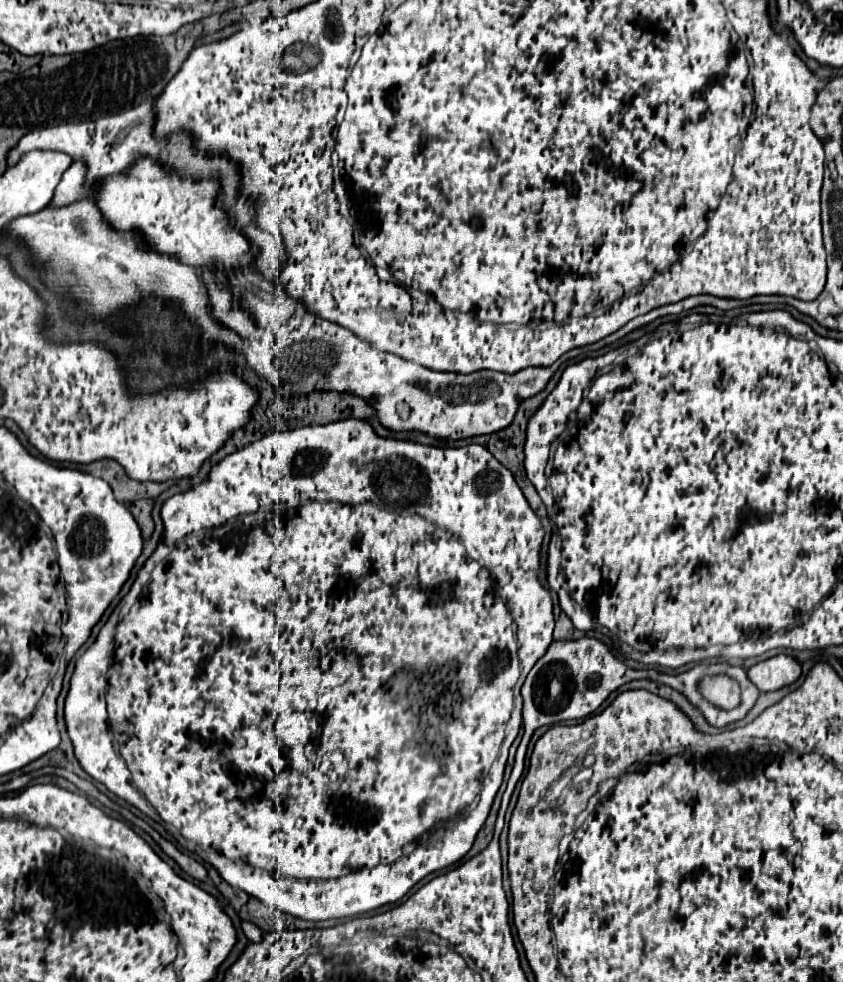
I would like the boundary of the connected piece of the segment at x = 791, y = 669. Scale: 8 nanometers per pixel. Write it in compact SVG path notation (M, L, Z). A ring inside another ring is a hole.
M780 653L752 665L748 669L748 677L760 691L776 691L800 677L800 663L794 657Z

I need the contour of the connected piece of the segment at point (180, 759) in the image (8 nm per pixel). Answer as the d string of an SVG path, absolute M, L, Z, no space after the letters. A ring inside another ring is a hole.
M346 419L346 421L328 423L328 425L308 425L308 427L298 427L298 429L284 431L284 433L272 433L272 435L262 437L260 441L250 443L248 447L224 457L218 465L214 465L202 483L164 501L164 505L160 509L160 517L164 523L164 535L162 535L156 550L139 571L129 593L121 599L110 615L110 619L106 621L106 625L100 629L94 645L90 645L76 661L70 693L66 697L64 721L66 721L68 737L74 745L74 755L78 759L80 767L94 781L106 785L106 789L110 793L114 793L116 797L124 799L126 803L134 805L144 815L148 815L148 817L152 817L152 820L160 823L183 849L196 853L200 859L210 863L222 875L222 879L228 881L232 887L238 887L238 889L246 891L248 895L260 899L262 903L278 907L280 911L284 911L292 917L306 919L306 921L354 917L354 915L362 915L366 911L378 909L382 905L396 903L426 875L460 861L470 851L470 847L476 839L476 833L480 831L480 827L484 825L484 821L490 813L496 791L503 782L509 749L519 733L523 720L523 700L520 688L534 666L534 661L538 657L542 657L546 653L548 645L552 643L552 631L554 631L552 599L550 599L550 593L540 583L540 549L542 549L542 541L544 541L544 527L542 527L540 519L534 515L534 511L530 509L526 497L522 495L522 489L514 481L514 475L500 461L496 461L496 457L488 449L484 449L476 443L466 445L466 447L428 447L428 445L410 443L410 441L382 439L372 431L372 427L366 421ZM114 629L116 629L114 661L112 661L110 673L106 677L108 659L112 655Z

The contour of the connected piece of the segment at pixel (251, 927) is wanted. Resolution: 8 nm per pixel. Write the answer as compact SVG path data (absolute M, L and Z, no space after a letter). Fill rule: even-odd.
M244 921L244 923L242 923L242 931L244 931L244 935L248 937L248 941L252 941L252 943L260 943L260 941L262 941L262 931L260 931L254 923Z

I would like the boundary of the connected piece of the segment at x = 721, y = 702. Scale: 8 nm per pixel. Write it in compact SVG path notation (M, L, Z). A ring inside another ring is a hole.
M706 675L698 681L698 691L716 709L730 711L740 705L740 685L728 675Z

